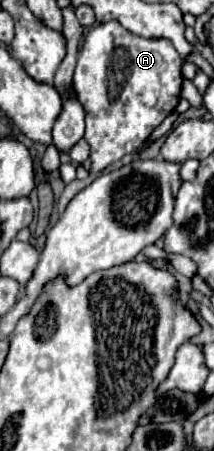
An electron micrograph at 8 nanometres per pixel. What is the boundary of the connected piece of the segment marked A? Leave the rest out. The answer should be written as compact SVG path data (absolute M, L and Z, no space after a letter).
M121 23L95 25L79 51L73 87L85 109L85 141L91 147L83 167L99 173L127 153L139 151L175 109L181 97L181 57L169 39L145 39L129 33Z

